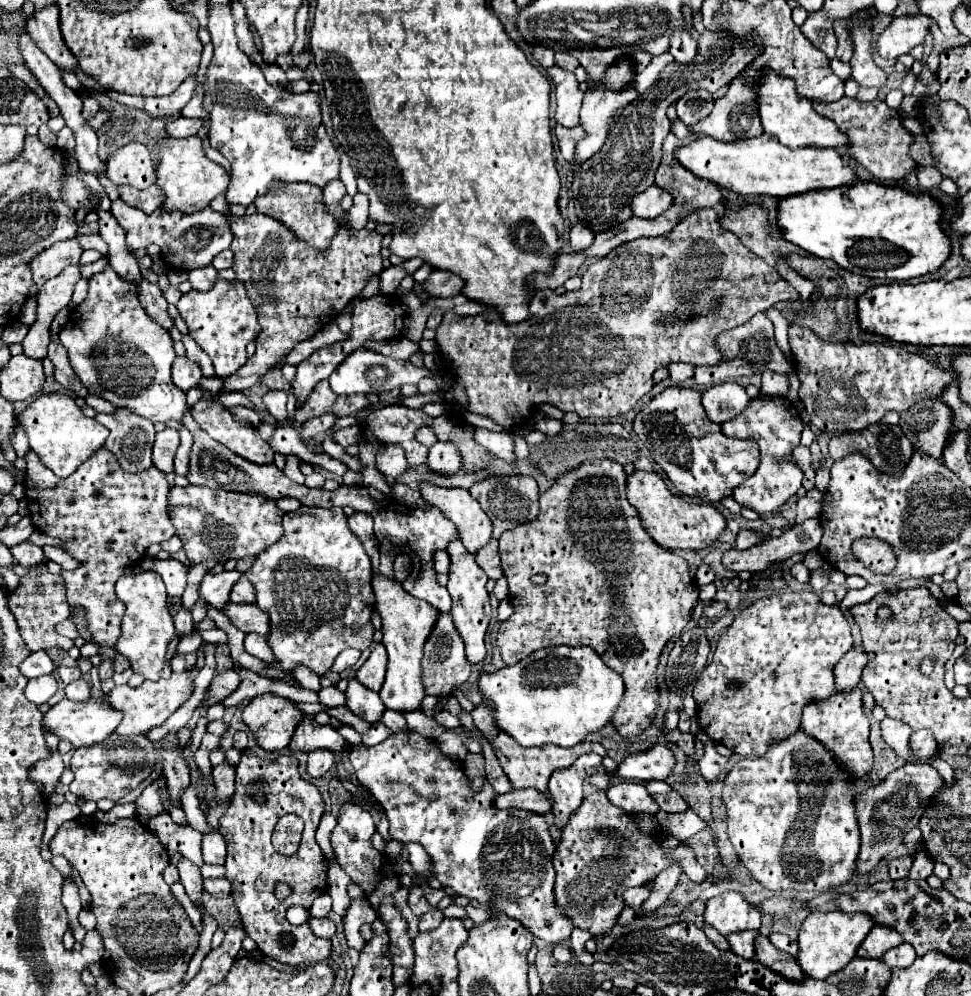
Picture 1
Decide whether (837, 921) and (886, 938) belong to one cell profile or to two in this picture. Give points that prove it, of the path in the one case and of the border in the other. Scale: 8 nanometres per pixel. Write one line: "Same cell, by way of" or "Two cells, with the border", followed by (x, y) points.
Two cells, with the border (856, 955), (859, 946), (863, 943), (863, 940), (865, 940), (867, 934), (871, 932), (871, 930), (876, 926), (876, 924)

